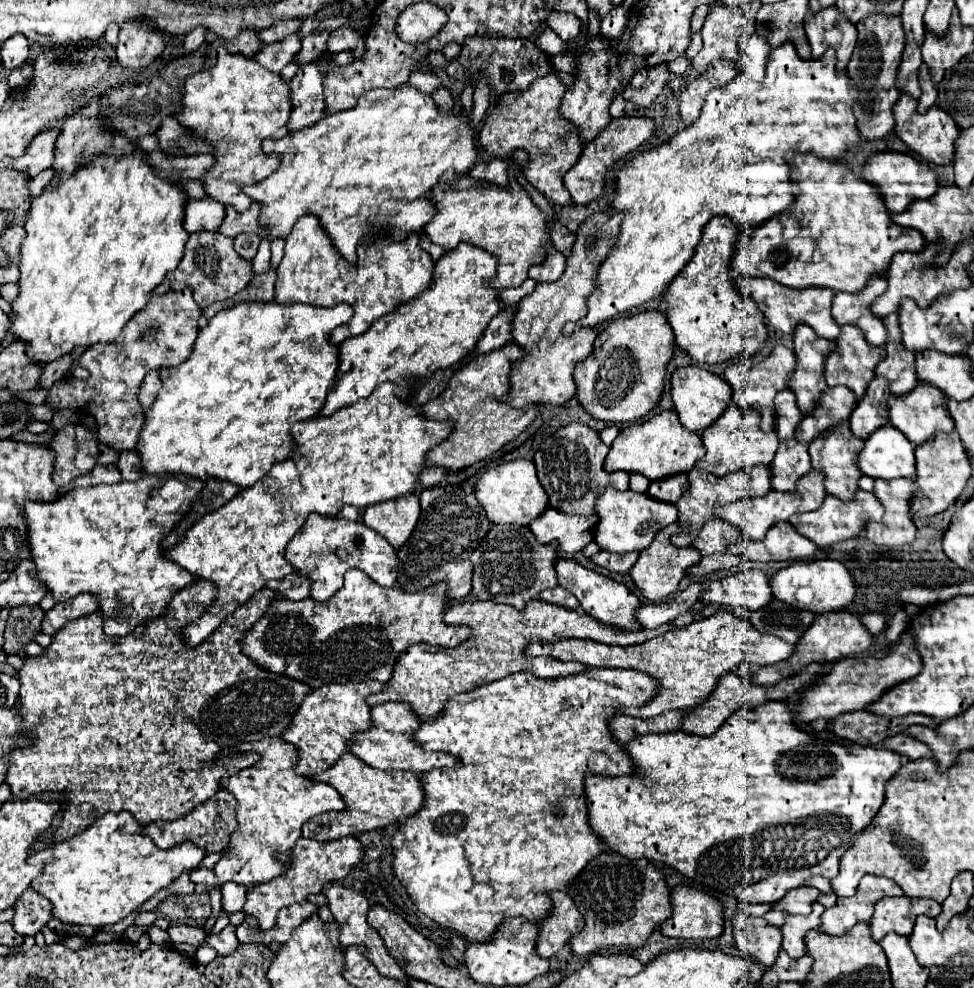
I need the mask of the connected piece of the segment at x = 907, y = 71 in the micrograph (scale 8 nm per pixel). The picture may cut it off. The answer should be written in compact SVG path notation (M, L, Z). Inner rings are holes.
M908 41L902 63L898 67L898 83L896 87L902 93L910 93L914 97L920 97L920 85L918 85L918 69L922 65L922 55L920 55L920 45L916 41Z

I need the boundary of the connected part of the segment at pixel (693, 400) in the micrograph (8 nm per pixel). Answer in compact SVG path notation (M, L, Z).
M690 365L690 367L680 367L672 373L672 401L676 405L680 423L692 433L702 433L704 429L714 425L716 419L726 411L726 407L732 401L732 391L730 385L718 375L702 367Z

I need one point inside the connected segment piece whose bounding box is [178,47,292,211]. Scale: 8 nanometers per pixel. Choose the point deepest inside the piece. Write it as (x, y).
(236, 103)

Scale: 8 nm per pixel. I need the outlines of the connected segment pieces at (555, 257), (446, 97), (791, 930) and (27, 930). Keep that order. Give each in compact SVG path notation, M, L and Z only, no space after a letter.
M550 245L548 257L544 261L546 263L540 263L540 265L536 265L536 267L530 269L530 277L534 281L538 281L538 283L542 283L542 281L550 281L552 283L552 281L556 281L562 275L566 259L564 259L564 255L560 251L554 249L554 245Z
M438 89L438 91L434 91L434 101L442 107L442 111L446 111L446 109L450 109L452 105L454 105L454 101L452 101L452 95L450 95L450 91L448 89Z
M816 901L816 903L812 903L810 915L788 915L786 917L786 923L782 925L782 935L784 935L782 947L792 959L806 955L806 943L804 943L806 931L820 927L822 911L824 911L824 907Z
M34 889L22 893L14 909L16 909L16 915L12 919L14 929L24 937L40 933L40 929L52 919L50 901L44 895L38 895L38 891Z

